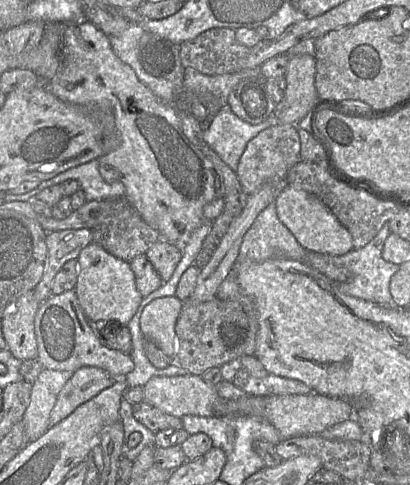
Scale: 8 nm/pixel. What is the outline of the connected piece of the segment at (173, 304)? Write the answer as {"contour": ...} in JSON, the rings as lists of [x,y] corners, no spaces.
{"contour":[[[175,295],[158,297],[144,307],[140,317],[143,336],[173,360],[177,348],[175,327],[182,304]]]}

